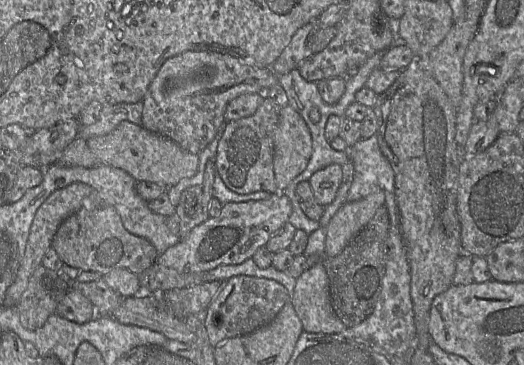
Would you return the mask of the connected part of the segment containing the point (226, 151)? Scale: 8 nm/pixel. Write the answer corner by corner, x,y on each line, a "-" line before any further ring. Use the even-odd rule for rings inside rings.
264,97
253,115
224,124
214,165
216,172
231,191
238,194
278,192
273,170
273,144
280,108
276,102

